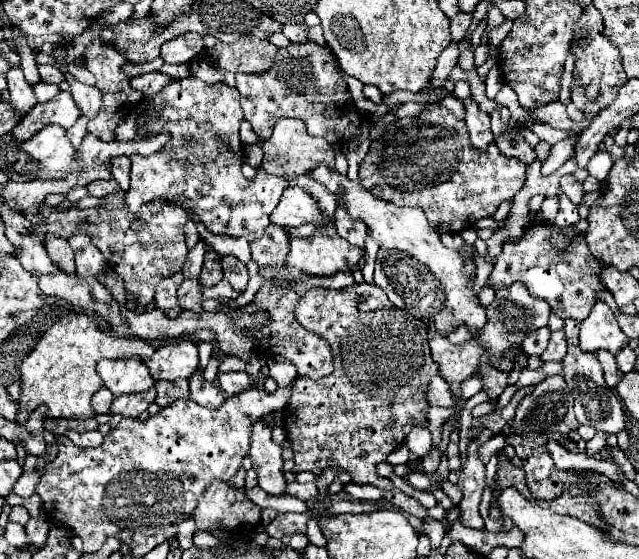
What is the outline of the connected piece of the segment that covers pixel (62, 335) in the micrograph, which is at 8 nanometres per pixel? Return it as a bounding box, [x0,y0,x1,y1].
[18,313,154,421]

